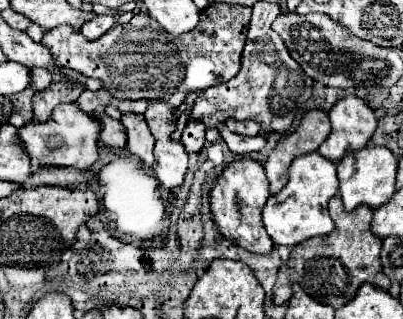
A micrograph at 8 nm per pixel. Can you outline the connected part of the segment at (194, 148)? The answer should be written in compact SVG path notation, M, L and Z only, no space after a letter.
M193 120L185 126L183 130L183 144L185 144L185 150L187 152L199 152L203 146L205 146L205 124Z

